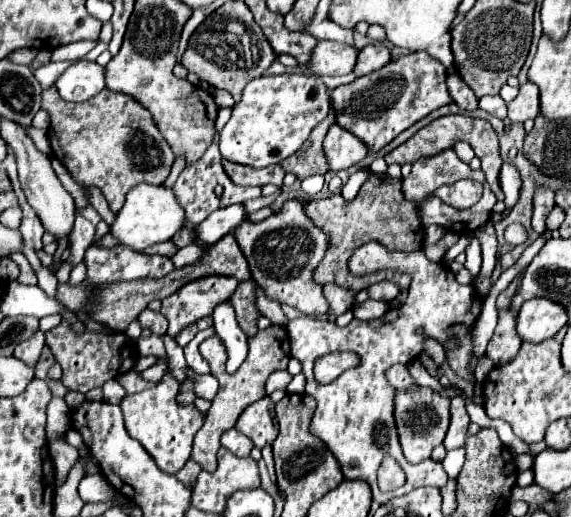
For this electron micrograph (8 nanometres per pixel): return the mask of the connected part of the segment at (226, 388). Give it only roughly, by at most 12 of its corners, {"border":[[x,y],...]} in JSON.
{"border":[[270,325],[248,339],[232,375],[216,335],[200,345],[220,387],[194,437],[190,459],[216,469],[220,437],[286,369],[290,343]]}

